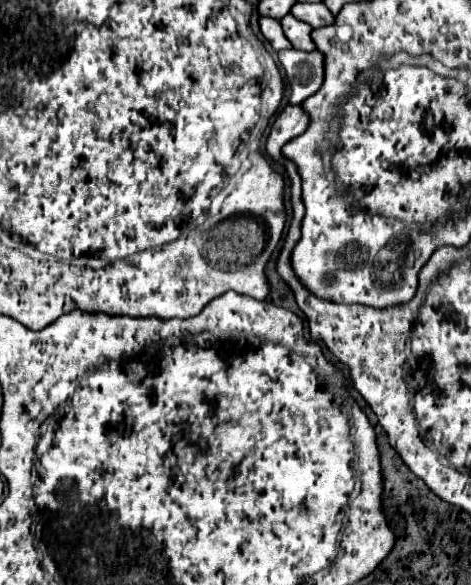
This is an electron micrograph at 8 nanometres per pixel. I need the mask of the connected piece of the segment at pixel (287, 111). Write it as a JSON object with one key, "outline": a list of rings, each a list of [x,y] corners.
{"outline":[[[285,106],[285,108],[277,114],[277,118],[275,118],[273,126],[271,126],[271,132],[269,132],[267,142],[265,142],[265,152],[267,152],[277,164],[281,164],[287,172],[289,172],[291,164],[289,164],[279,152],[281,152],[281,148],[283,148],[285,142],[289,142],[291,138],[295,138],[295,136],[299,136],[301,132],[305,132],[307,124],[309,124],[309,120],[307,120],[307,114],[303,112],[301,106]]]}

